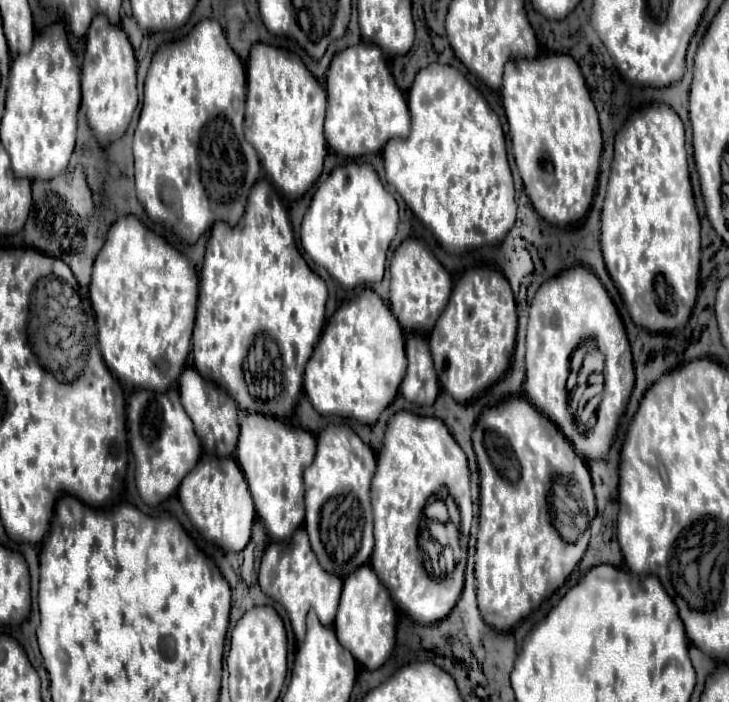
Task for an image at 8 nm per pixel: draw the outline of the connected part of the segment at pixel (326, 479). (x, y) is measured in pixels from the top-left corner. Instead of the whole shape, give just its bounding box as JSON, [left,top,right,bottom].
[304,425,376,577]

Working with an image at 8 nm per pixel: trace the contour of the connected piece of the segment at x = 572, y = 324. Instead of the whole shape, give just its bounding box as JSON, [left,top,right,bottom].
[524,263,634,459]

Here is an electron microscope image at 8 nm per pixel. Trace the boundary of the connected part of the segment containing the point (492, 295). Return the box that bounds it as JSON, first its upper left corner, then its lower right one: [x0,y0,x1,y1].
[430,269,516,403]

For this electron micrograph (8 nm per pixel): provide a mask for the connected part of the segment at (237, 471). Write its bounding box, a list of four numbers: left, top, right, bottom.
[178,455,256,551]

